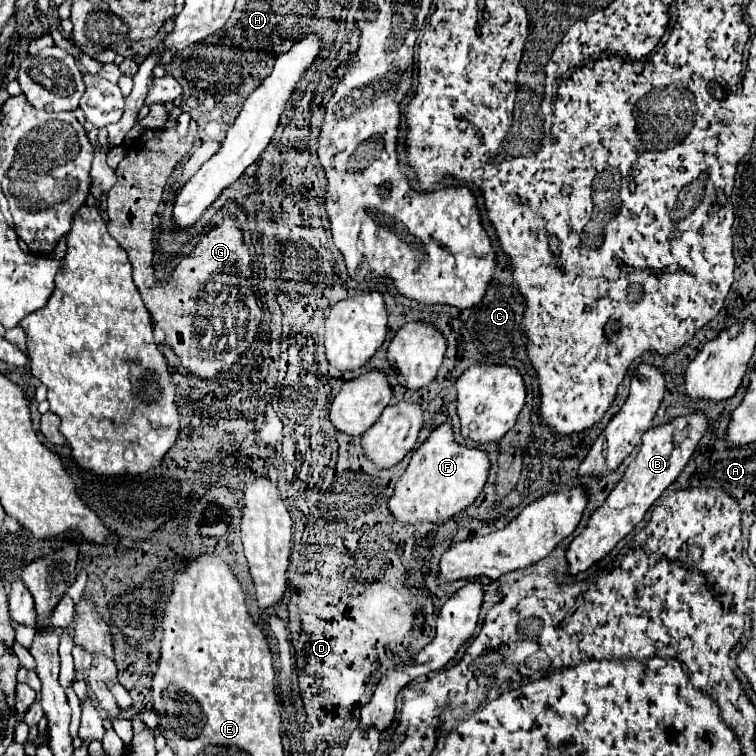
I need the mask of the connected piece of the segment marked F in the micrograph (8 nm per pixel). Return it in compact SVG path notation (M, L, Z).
M440 424L432 430L430 438L414 450L410 464L402 478L394 486L394 494L388 500L388 510L398 524L416 524L432 522L444 524L456 514L464 512L482 492L490 470L488 452L484 450L466 450L454 442L452 426Z

